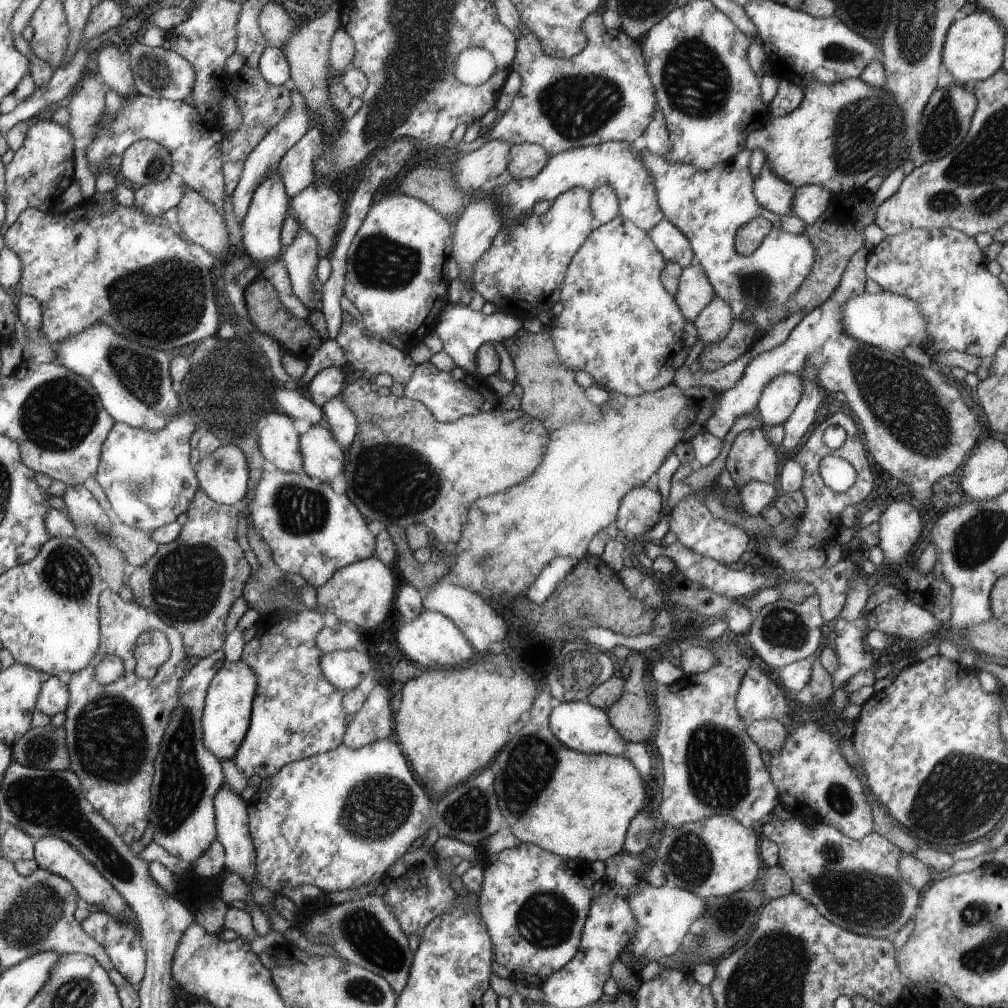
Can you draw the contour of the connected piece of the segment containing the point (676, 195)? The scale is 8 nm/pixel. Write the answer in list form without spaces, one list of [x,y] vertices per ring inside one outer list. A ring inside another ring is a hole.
[[[746,148],[730,162],[716,165],[709,171],[697,169],[689,164],[668,162],[663,155],[655,155],[648,149],[637,151],[637,153],[655,180],[659,206],[666,219],[674,224],[680,232],[683,232],[690,241],[693,250],[693,264],[700,263],[704,267],[714,286],[715,294],[727,300],[734,317],[750,325],[757,325],[764,331],[774,328],[778,322],[785,321],[789,317],[787,305],[811,274],[815,264],[816,250],[814,242],[808,234],[803,232],[797,235],[784,230],[782,222],[780,222],[781,216],[762,206],[756,198],[755,179],[748,168],[751,151]],[[756,217],[769,220],[772,228],[758,249],[751,255],[741,255],[735,249],[735,238],[738,236],[740,228]]]

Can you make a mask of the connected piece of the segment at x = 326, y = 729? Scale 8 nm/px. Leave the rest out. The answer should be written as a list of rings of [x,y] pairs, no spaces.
[[[306,606],[301,608],[301,611],[294,613],[292,616],[288,615],[287,617],[282,618],[282,620],[272,620],[272,619],[262,619],[256,623],[257,631],[255,636],[246,643],[246,646],[243,648],[243,653],[241,659],[248,663],[248,666],[254,670],[257,676],[257,687],[256,687],[256,696],[253,700],[253,709],[251,712],[251,722],[250,728],[247,730],[247,736],[244,737],[243,744],[239,746],[238,753],[235,754],[233,758],[236,768],[241,773],[244,773],[244,776],[247,776],[249,779],[251,776],[260,776],[260,778],[270,778],[274,777],[275,774],[279,773],[279,770],[290,764],[292,761],[299,761],[300,759],[305,759],[306,757],[311,757],[320,753],[327,753],[328,751],[334,750],[337,746],[340,746],[344,742],[345,734],[348,730],[346,725],[346,714],[343,706],[344,696],[347,694],[347,691],[340,690],[336,685],[333,685],[332,681],[328,681],[325,674],[323,673],[321,666],[321,658],[324,654],[322,650],[317,646],[317,635],[324,626],[324,618],[320,613],[314,611],[314,608],[308,608]]]

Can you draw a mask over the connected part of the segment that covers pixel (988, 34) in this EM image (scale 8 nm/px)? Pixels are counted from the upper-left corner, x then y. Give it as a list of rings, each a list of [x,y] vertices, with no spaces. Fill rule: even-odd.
[[[975,11],[963,19],[955,20],[948,29],[943,44],[943,62],[946,70],[958,83],[983,81],[1003,68],[1007,36],[997,19],[988,11]]]

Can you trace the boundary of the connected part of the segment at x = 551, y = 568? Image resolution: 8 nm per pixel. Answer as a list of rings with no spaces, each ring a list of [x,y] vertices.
[[[556,557],[554,561],[546,566],[539,578],[530,589],[526,597],[537,605],[546,601],[560,584],[564,582],[571,570],[579,564],[579,559],[570,557]]]

